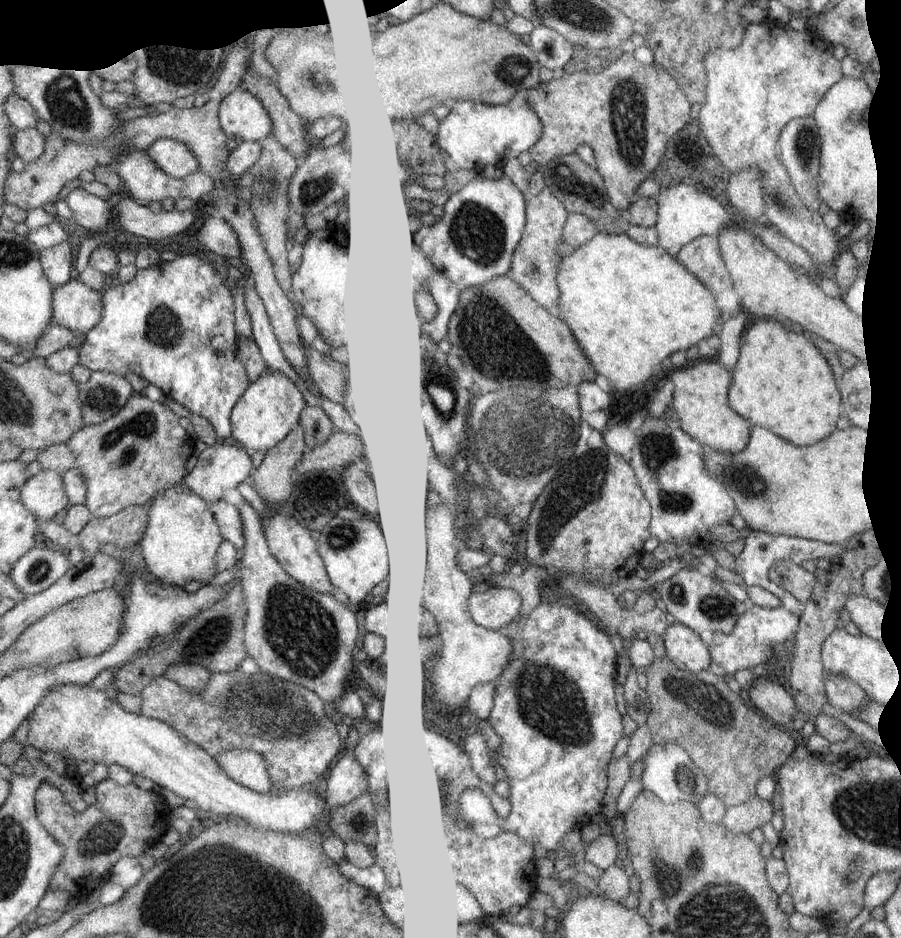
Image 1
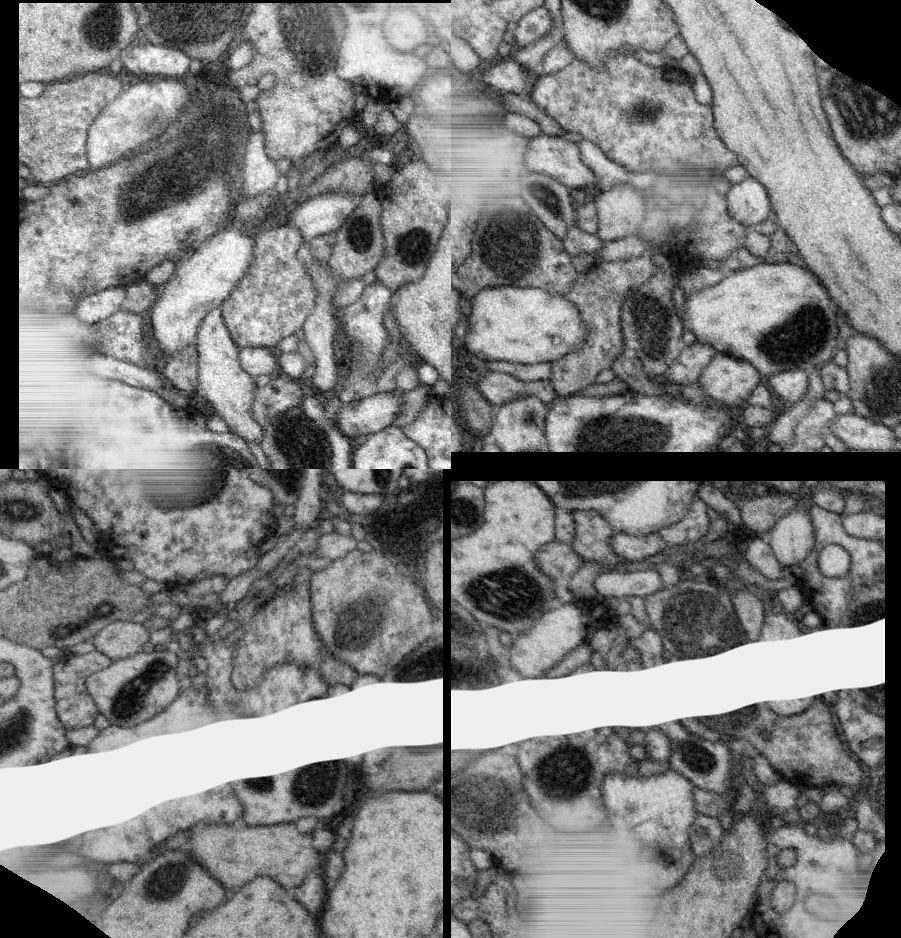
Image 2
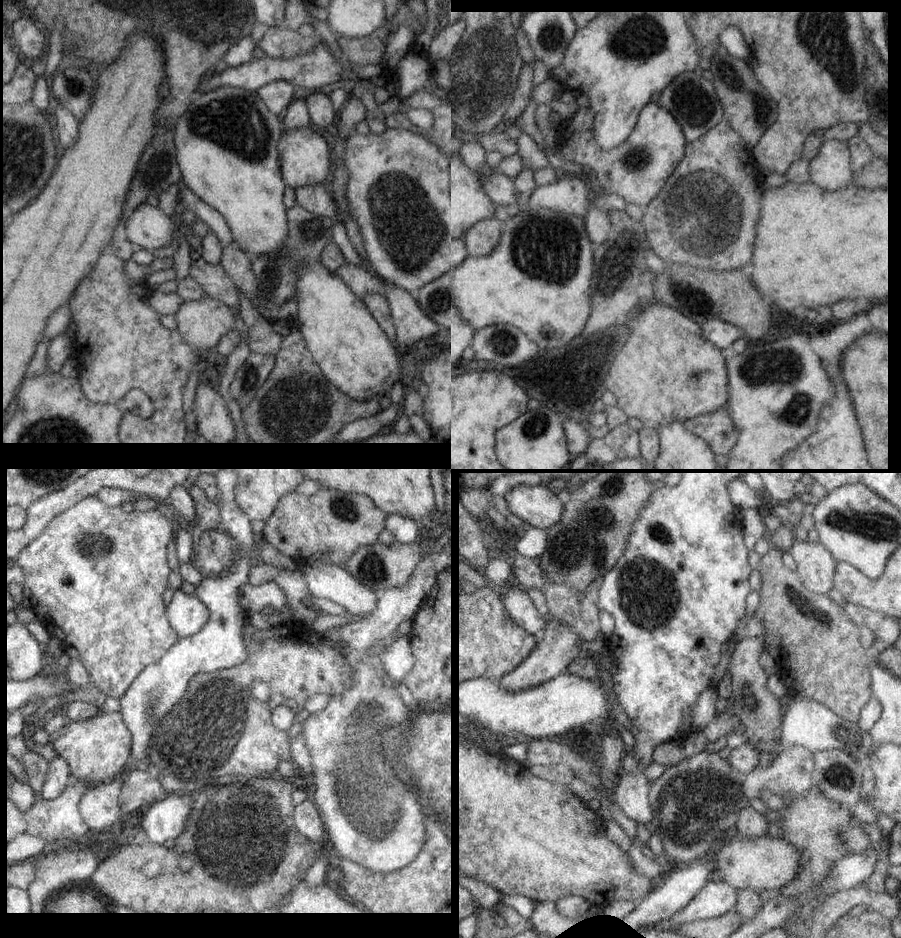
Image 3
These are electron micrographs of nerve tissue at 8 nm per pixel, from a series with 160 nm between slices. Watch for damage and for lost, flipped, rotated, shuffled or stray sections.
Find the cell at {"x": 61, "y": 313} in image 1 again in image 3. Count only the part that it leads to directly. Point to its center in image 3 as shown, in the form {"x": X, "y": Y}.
{"x": 305, "y": 155}

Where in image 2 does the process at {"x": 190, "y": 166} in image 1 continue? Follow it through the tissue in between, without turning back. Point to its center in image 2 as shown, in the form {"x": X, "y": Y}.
{"x": 791, "y": 537}

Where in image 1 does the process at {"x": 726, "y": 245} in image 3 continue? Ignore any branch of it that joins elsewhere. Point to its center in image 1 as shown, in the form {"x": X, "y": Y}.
{"x": 534, "y": 267}

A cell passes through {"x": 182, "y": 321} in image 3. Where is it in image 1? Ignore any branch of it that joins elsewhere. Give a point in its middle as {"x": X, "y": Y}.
{"x": 44, "y": 490}

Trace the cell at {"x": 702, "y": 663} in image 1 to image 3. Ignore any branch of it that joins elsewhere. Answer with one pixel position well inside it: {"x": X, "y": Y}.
{"x": 815, "y": 566}

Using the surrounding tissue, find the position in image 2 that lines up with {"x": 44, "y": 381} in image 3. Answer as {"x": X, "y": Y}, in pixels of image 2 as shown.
{"x": 661, "y": 33}

